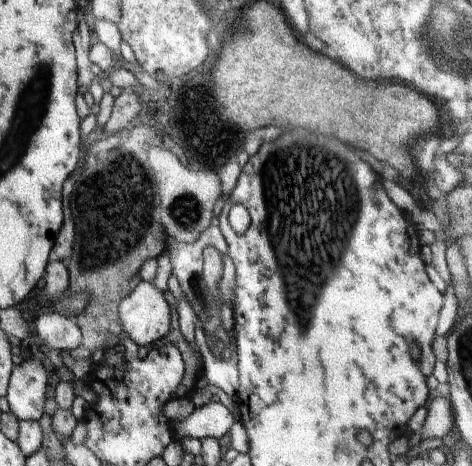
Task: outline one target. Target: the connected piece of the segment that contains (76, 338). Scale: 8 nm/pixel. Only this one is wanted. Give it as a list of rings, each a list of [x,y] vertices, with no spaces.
[[[58,312],[40,314],[38,318],[31,320],[31,325],[32,334],[36,336],[40,347],[62,352],[62,350],[74,350],[82,342],[80,327],[64,314]]]

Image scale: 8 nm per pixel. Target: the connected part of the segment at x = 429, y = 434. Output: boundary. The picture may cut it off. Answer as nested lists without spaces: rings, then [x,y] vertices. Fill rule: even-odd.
[[[450,392],[432,400],[427,408],[428,415],[421,432],[421,441],[429,438],[443,438],[448,434],[454,424],[454,410],[450,402]]]

